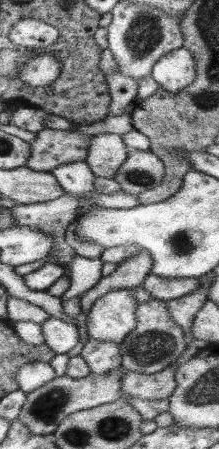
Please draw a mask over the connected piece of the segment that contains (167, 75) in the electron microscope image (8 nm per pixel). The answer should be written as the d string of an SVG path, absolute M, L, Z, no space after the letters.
M179 47L165 53L153 65L151 76L159 87L172 95L182 91L196 77L196 64L192 52Z

